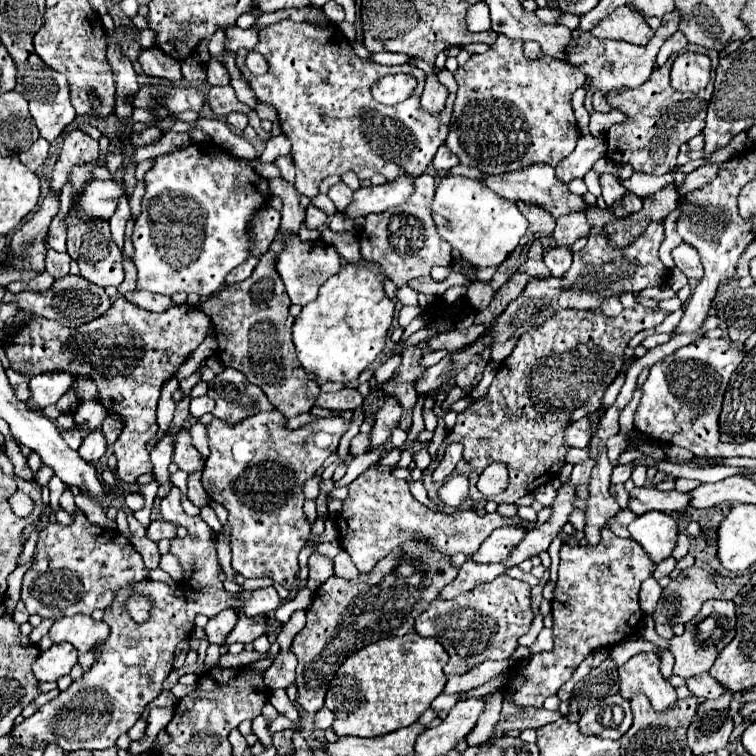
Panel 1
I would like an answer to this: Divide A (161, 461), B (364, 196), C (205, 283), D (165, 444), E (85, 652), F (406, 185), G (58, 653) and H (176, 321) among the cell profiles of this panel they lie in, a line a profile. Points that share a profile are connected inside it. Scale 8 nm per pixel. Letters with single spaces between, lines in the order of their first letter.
A D
B F
C
E
G
H

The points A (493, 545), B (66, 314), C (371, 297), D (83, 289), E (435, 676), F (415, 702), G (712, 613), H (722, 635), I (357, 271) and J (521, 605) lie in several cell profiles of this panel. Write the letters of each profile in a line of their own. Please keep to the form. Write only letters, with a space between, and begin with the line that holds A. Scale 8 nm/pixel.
A
B D
C I
E F
G H
J

